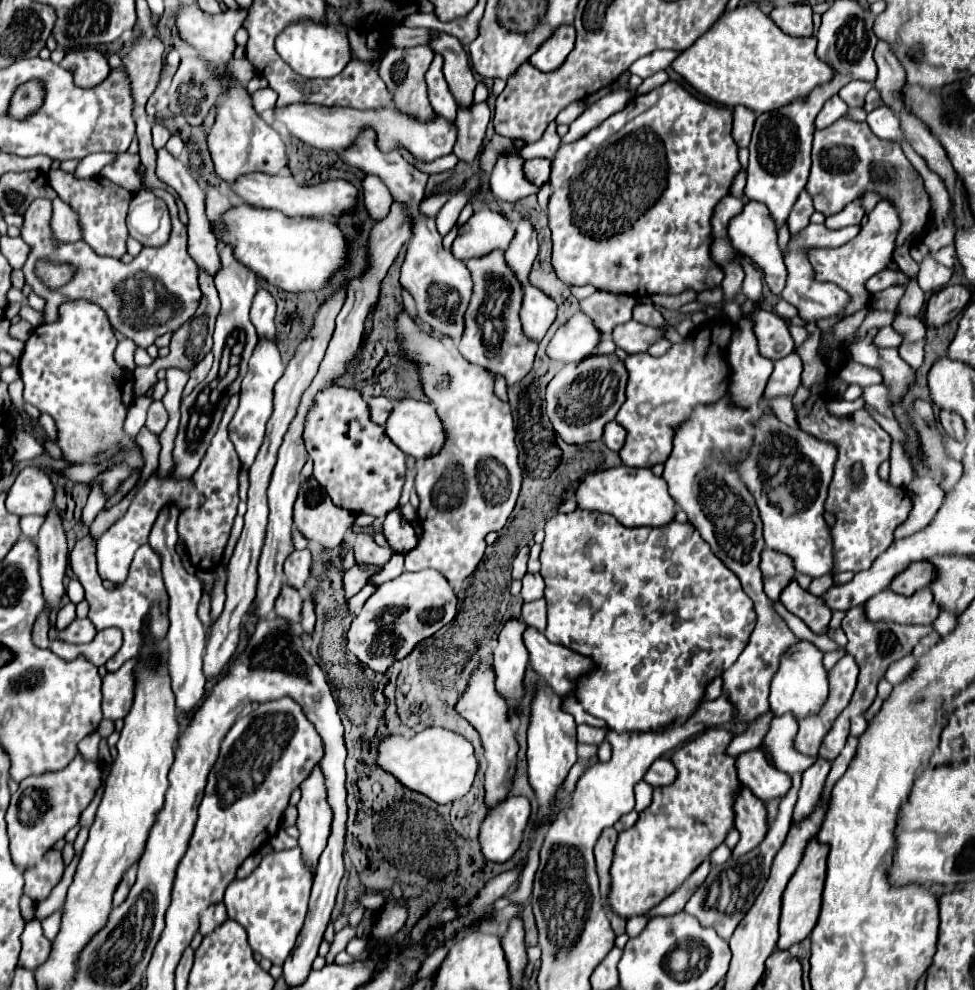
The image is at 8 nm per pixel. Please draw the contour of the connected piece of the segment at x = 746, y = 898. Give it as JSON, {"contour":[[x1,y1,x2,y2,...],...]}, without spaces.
{"contour":[[792,776,791,778,791,790,783,798,777,820,773,822,773,828,769,828,769,834,765,836,765,840,757,848,753,848,753,852,747,852,741,858,729,858,725,864,713,866,711,872,709,872,709,878,701,884,701,888,689,898,689,902,685,906,685,912,695,916,701,924,719,926,719,934,725,940,731,938,733,930,739,924,739,918,743,918,747,914,747,910,753,906,755,898,759,896,759,892,761,892,761,888,763,888,763,884,769,876,771,862,773,862,775,854,779,852,779,848,781,848,781,844,787,836,787,830,789,830,789,824,791,824,791,818,793,818,793,808,795,808,795,802,797,802,797,792,799,792,799,786,801,786,801,776]]}

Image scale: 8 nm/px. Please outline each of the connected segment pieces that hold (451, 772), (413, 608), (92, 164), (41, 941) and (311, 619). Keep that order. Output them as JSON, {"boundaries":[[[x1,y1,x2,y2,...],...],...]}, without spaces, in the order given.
{"boundaries":[[[425,728,413,738,389,736,379,746,379,766,397,776,401,784,411,790,417,790,431,798,437,804,453,802,455,798,465,796,471,790,471,784,477,776,477,758,473,754,471,742,447,728]],[[437,570,403,572,399,578,381,584,365,602,359,616,347,632,347,648,377,672,385,672,393,660,405,658,413,646,439,628,449,624,457,614,457,596,447,578]],[[91,154,91,156,85,156,85,158,81,160,81,164,77,166,75,176,77,176,77,178,99,176,101,168,103,168,105,164,109,164,109,160,113,160,113,154]],[[23,934,21,942,23,942,23,950,19,956,19,966,23,968,35,970,51,954,51,942,43,934]],[[305,598,303,602,303,620,301,620,301,626,307,634,313,632,315,628,315,612,313,612,313,602,309,598]]]}

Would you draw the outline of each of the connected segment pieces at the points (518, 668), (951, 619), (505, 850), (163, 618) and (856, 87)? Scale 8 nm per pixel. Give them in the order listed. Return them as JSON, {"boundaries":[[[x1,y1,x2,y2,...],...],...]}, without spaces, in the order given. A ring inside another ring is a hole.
{"boundaries":[[[507,620,503,630,499,632,497,648,493,650,497,690,501,690,501,694,505,694,507,700,511,700,513,708,523,696,523,674,529,660,529,652,523,642,523,632,525,624,521,620]],[[943,611,935,620,933,626,937,632,939,631,938,634,942,637,943,635,940,633,940,631,944,631,946,625,948,624,948,632,952,632,956,626,956,623,957,617,953,613]],[[509,796,497,808,489,810,479,832,483,856,491,862,511,860,523,842,529,816,531,804,525,796]],[[85,536,81,538,73,552,71,552,71,570,73,574,79,578,83,590,85,590,85,600,89,602,89,620,95,624,97,630,105,630,105,628,119,628,123,632,123,646,117,652,117,656,113,656,105,666,109,672,115,672,121,664,125,664,127,660,135,658,141,650,143,644,143,636,141,636,141,626,143,626,143,616,149,616,149,630,155,638,165,638,167,628,169,628,169,620,167,620,167,596,165,596,165,586,163,586,163,576,161,576,161,560,159,556,149,548,149,544,141,546,133,558,131,570,129,570,129,580,115,590,107,590,97,574,97,564,95,564,95,542],[155,602,161,602,159,608,155,608]],[[855,80,853,84,847,84,845,88,841,88,839,96,843,98,843,102,845,102,849,108,863,108,865,96,867,96,867,92,869,92,871,88,873,88,873,84]]]}

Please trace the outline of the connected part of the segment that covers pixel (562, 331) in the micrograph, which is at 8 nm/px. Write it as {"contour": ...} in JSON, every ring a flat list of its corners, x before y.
{"contour":[[577,310,551,338,547,354,553,360,563,362,581,362,593,356,595,348,601,342,601,330,595,322,583,312]]}

